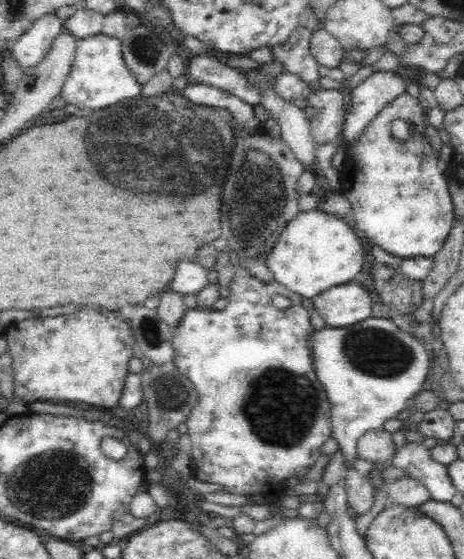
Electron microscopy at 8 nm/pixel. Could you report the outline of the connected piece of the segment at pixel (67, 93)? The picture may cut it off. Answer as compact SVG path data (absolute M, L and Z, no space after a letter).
M105 33L76 40L74 61L60 96L79 109L102 109L125 99L140 96L141 83L128 70L122 57L121 39Z

